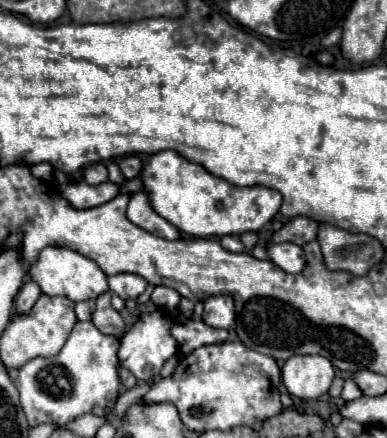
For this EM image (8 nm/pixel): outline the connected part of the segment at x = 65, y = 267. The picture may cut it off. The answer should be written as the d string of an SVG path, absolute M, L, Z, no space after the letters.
M58 246L44 248L38 256L38 262L34 266L30 266L30 276L42 288L44 294L66 296L72 302L98 298L100 294L108 292L108 278L100 270L100 266L94 260L90 260L78 252L72 252L68 248L58 248Z

